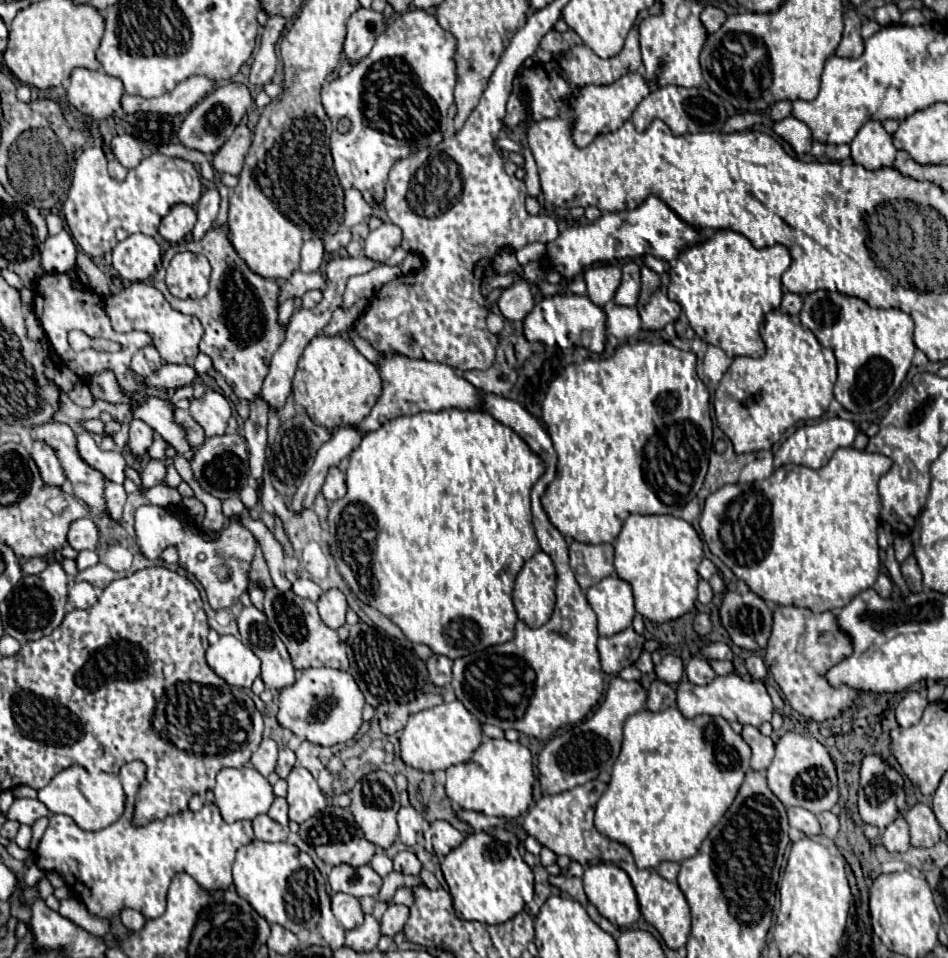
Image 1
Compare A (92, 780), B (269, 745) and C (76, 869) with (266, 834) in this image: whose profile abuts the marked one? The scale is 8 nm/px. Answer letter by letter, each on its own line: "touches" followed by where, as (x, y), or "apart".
A: apart
B: apart
C: touches (252, 829)

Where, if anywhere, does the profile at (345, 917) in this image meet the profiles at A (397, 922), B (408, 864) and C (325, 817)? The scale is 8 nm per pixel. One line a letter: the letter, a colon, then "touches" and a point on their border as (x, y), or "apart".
A: apart
B: apart
C: apart

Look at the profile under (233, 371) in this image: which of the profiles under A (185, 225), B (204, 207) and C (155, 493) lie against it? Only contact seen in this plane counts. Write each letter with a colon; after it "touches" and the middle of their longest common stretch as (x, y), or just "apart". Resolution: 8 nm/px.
A: touches (180, 241)
B: touches (202, 237)
C: apart

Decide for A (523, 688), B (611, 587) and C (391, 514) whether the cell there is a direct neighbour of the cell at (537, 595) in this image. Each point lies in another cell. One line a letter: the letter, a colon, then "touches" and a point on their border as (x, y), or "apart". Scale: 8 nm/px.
A: touches (554, 593)
B: apart
C: touches (515, 580)

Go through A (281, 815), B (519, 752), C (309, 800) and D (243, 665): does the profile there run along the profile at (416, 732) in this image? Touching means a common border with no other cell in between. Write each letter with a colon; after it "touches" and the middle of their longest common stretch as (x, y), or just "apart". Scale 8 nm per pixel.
A: apart
B: touches (468, 759)
C: apart
D: apart

